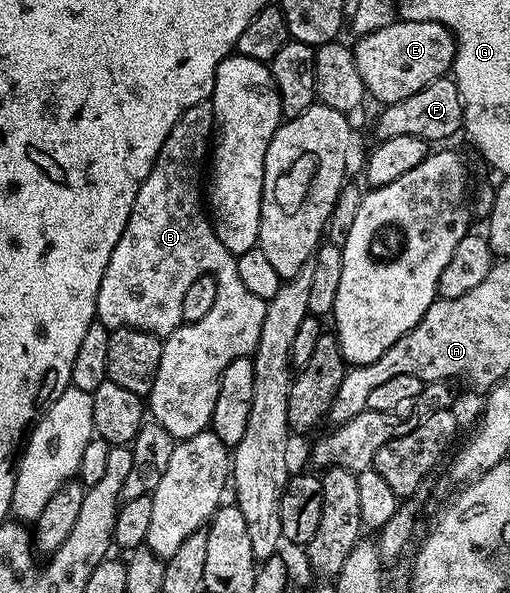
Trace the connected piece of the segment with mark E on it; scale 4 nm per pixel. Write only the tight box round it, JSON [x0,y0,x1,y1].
[352,18,457,106]

